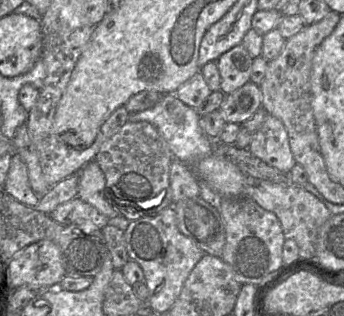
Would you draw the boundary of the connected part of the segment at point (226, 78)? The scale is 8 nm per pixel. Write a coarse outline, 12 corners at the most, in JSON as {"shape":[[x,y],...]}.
{"shape":[[243,44],[216,62],[224,94],[250,81],[253,58]]}

